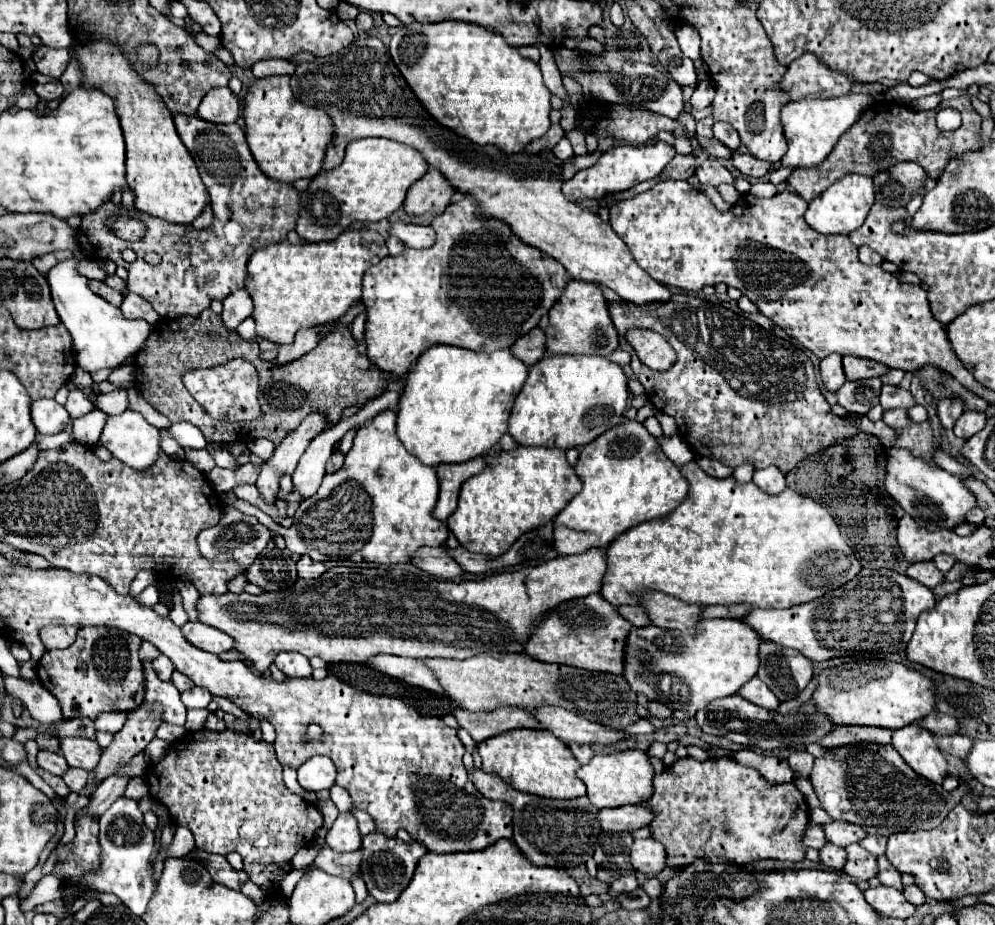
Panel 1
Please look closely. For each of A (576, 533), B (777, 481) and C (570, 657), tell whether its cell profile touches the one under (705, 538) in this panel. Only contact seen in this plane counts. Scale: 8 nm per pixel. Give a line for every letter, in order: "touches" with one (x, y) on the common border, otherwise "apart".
A: touches (661, 516)
B: touches (764, 490)
C: touches (608, 601)

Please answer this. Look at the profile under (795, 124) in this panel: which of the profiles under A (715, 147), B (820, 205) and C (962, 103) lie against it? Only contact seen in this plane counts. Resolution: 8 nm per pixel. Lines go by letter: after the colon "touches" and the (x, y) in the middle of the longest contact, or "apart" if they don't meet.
A: apart
B: apart
C: touches (836, 141)

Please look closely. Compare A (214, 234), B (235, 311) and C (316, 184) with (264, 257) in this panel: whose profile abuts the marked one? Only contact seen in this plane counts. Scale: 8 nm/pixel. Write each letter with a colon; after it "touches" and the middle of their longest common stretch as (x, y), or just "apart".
A: touches (252, 254)
B: touches (250, 298)
C: touches (325, 240)

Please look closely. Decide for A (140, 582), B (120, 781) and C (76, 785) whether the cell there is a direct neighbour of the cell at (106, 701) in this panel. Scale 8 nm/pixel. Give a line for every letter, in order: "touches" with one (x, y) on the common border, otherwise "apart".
A: apart
B: apart
C: apart

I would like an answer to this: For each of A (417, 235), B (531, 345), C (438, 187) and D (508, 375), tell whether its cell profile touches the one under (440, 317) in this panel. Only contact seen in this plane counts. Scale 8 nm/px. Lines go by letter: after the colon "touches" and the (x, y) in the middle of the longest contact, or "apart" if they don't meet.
A: touches (428, 247)
B: touches (522, 335)
C: touches (438, 215)
D: touches (453, 346)

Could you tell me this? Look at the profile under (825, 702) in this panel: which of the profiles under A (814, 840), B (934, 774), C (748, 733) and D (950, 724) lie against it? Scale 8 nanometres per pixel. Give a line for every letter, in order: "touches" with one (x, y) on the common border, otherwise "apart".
A: apart
B: touches (906, 725)
C: touches (826, 714)
D: touches (926, 715)

